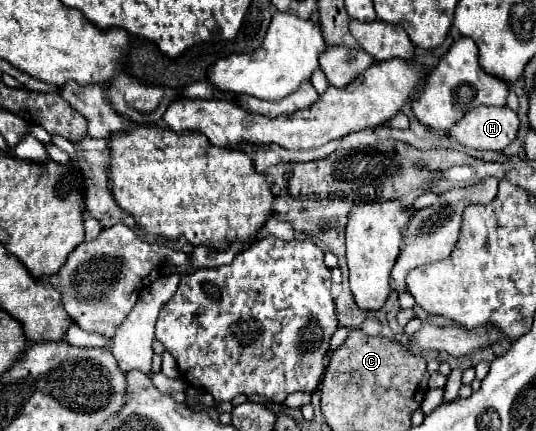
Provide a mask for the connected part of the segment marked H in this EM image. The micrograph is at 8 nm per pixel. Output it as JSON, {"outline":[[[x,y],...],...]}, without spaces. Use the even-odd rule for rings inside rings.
{"outline":[[[477,106],[449,130],[449,136],[465,148],[505,150],[517,138],[517,132],[519,116],[511,108]]]}

